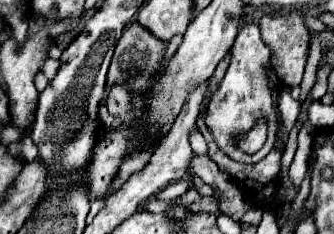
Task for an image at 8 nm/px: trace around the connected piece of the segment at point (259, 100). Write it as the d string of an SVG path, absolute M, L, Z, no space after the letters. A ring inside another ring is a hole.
M247 24L235 44L233 50L230 50L231 61L221 84L217 86L217 90L211 94L209 104L207 104L207 114L205 114L205 124L209 128L209 132L213 134L217 146L233 160L241 160L241 156L245 154L243 150L235 144L237 138L248 132L256 122L265 118L268 126L268 138L265 145L257 152L257 154L245 154L243 162L245 164L257 164L261 158L265 158L273 149L277 136L277 116L273 120L275 108L273 108L273 85L270 85L268 71L273 70L271 64L271 50L267 44L263 44L261 34L259 34L259 26L257 24Z

